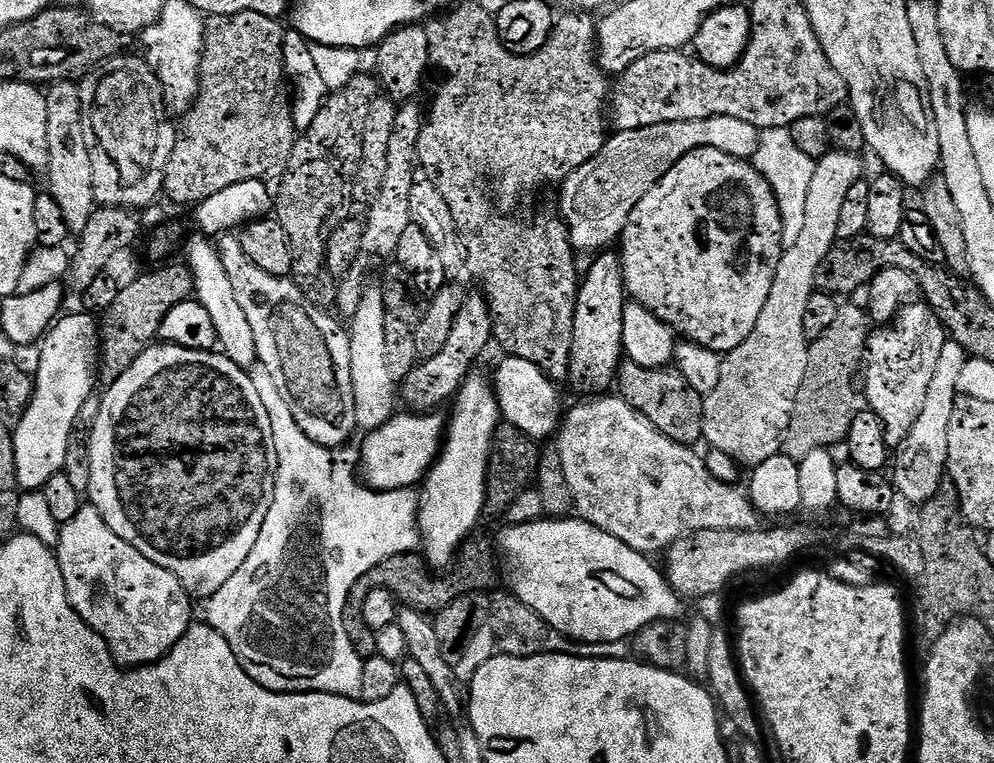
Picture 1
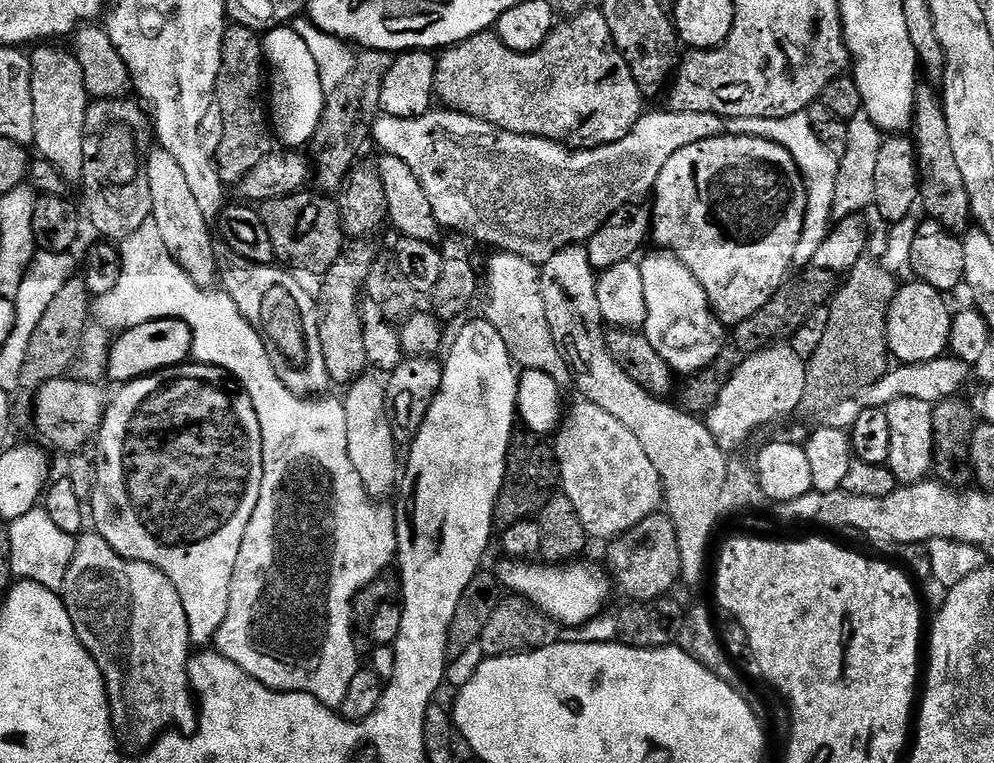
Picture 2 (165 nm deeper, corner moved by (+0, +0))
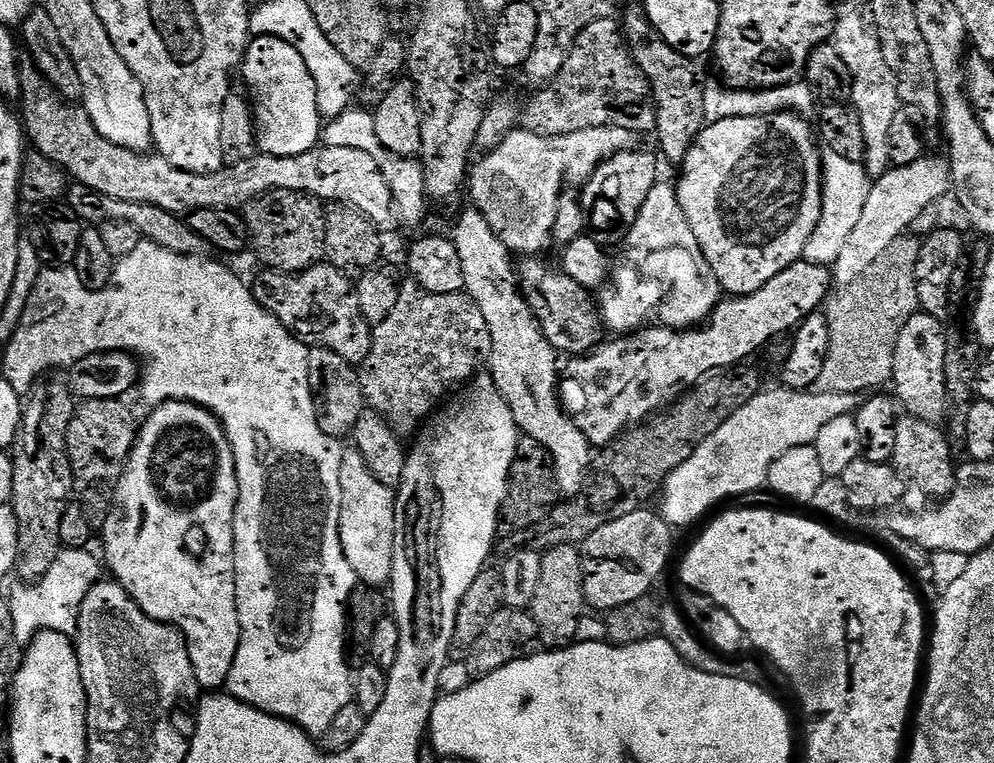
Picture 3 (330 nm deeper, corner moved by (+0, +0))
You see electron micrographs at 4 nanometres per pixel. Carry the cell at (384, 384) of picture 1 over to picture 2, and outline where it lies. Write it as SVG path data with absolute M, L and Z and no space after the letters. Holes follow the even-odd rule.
M365 374L358 380L347 385L346 394L343 393L344 409L346 410L346 450L350 450L350 462L354 462L354 470L358 478L362 478L362 486L373 498L388 498L397 491L398 481L402 475L402 460L396 457L398 445L392 433L392 422L388 414L388 393L385 385L375 380L377 377Z

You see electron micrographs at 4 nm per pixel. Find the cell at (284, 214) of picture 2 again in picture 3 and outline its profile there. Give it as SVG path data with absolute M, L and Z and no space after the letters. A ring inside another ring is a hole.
M278 190L257 196L242 209L251 247L256 247L264 266L283 273L305 272L325 259L328 246L324 214L325 205L315 196L294 190Z

